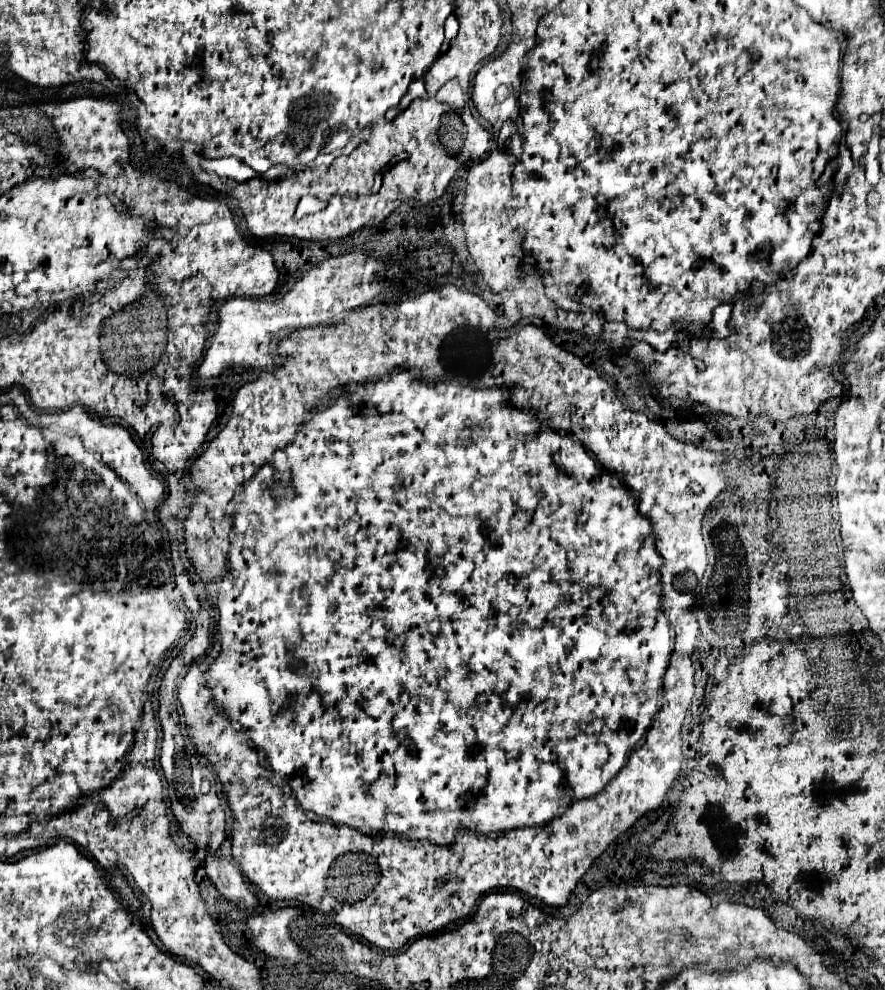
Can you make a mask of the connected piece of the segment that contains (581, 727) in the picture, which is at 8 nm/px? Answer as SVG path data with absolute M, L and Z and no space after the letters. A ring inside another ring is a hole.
M444 285L444 288L440 288L440 290L439 290L439 289L438 289L438 287L441 287L441 286L437 286L437 287L436 287L436 288L429 288L429 289L428 289L428 290L426 290L426 288L424 288L424 286L422 286L422 288L416 288L416 292L414 292L414 296L404 296L404 298L402 298L402 300L398 300L398 302L386 302L386 304L382 304L382 302L380 302L380 304L374 304L374 306L368 306L368 308L364 308L364 310L356 310L356 312L348 312L348 314L346 314L346 316L344 316L344 320L342 320L342 322L338 322L338 324L330 324L330 326L316 326L316 328L306 328L306 330L300 330L300 332L292 332L292 334L290 334L290 336L286 336L286 338L282 338L282 340L280 340L280 344L278 344L278 368L276 368L276 370L274 370L274 372L262 372L262 374L260 374L260 378L258 378L258 380L254 380L254 382L250 382L250 384L246 384L246 386L242 386L242 388L240 388L240 390L238 390L238 392L236 392L236 398L234 398L234 402L232 402L232 416L230 416L230 420L228 420L228 424L226 424L226 426L224 426L224 428L222 428L222 430L220 430L220 432L218 432L218 436L216 436L216 438L214 438L214 440L212 440L212 442L210 442L210 444L208 444L208 448L206 448L206 450L204 450L204 452L202 452L202 454L200 454L200 456L198 456L198 458L196 458L196 460L194 460L194 464L192 464L192 466L190 466L190 476L192 476L192 482L194 482L194 486L196 486L196 488L198 488L198 492L196 492L196 502L194 502L194 504L192 504L192 508L190 508L190 512L188 512L188 516L186 516L186 518L184 518L184 544L186 544L186 552L188 552L188 556L190 556L190 560L192 560L192 564L194 564L194 568L198 568L198 554L228 554L228 550L230 550L230 554L228 554L228 570L226 570L226 572L224 572L224 574L222 574L222 576L220 576L220 582L218 582L218 602L216 602L216 604L218 604L218 610L220 610L220 622L218 622L218 632L220 632L220 636L222 636L222 638L220 638L220 644L222 644L222 650L220 650L220 654L218 654L218 658L216 658L216 660L214 660L214 662L212 662L212 664L210 664L210 666L208 666L208 668L206 668L206 655L205 655L205 656L203 656L203 657L201 657L201 658L199 658L199 659L197 659L197 660L196 660L196 661L195 661L195 662L194 662L194 663L193 663L193 664L192 664L192 665L191 665L191 667L190 667L190 668L189 668L189 670L188 670L188 672L187 672L187 674L186 674L186 676L184 676L184 678L182 678L182 682L180 682L180 686L178 686L178 700L180 700L180 706L182 706L182 712L184 712L184 718L186 718L186 726L188 726L188 736L190 736L190 738L192 738L192 742L194 742L194 746L196 746L196 750L200 750L200 752L202 752L202 756L204 756L204 758L206 758L206 760L208 760L208 762L210 762L210 764L212 764L212 766L214 766L214 768L216 768L216 774L218 774L218 778L220 778L220 782L222 782L222 792L224 792L224 796L226 796L226 800L228 800L228 806L230 806L230 810L232 810L232 820L234 820L234 822L232 822L232 858L234 858L234 860L236 860L236 862L238 862L238 866L240 866L240 870L242 870L242 872L244 872L244 874L246 874L246 878L248 878L248 880L250 880L250 884L254 884L254 886L256 886L256 888L258 888L258 890L260 890L260 892L264 892L264 894L266 894L266 896L268 896L268 898L270 898L270 900L298 900L298 902L304 902L304 904L308 904L308 906L310 906L310 908L314 908L314 910L322 910L322 912L324 912L324 914L328 914L328 916L330 916L330 918L334 918L334 920L336 920L336 922L338 922L338 926L342 926L342 928L344 928L344 930L348 930L348 932L352 932L352 934L358 934L358 936L362 936L362 938L366 938L366 940L368 940L368 942L370 942L370 944L374 944L374 946L378 946L378 948L382 948L382 950L402 950L402 948L404 948L404 944L408 944L408 942L410 942L410 940L412 940L412 938L416 938L416 936L418 936L418 934L420 934L420 936L424 936L424 934L430 934L430 932L432 932L432 930L434 930L434 932L436 932L436 930L442 930L442 928L444 928L444 926L448 926L448 924L450 924L450 922L456 922L456 920L462 920L462 918L466 918L466 916L470 916L470 914L472 914L472 910L474 910L474 904L476 904L476 900L478 900L478 898L480 898L480 896L484 896L484 894L486 894L486 892L490 892L490 890L524 890L524 892L526 892L526 894L528 894L528 896L536 896L536 898L540 898L540 900L544 900L544 902L546 902L546 904L548 904L548 906L566 906L566 904L568 904L568 900L570 900L570 894L572 894L572 890L574 890L574 888L576 888L576 884L578 884L578 880L580 880L580 878L582 878L582 876L584 876L584 874L586 874L586 870L588 870L588 868L590 868L590 866L592 866L592 862L594 862L594 860L596 860L596 858L598 858L598 856L600 856L600 854L602 854L602 852L604 852L604 850L606 850L606 848L608 848L608 846L610 846L610 844L612 844L612 842L614 842L614 840L616 840L616 838L618 838L618 836L620 836L620 834L624 834L624 832L626 832L626 830L628 830L628 828L632 828L632 826L634 826L634 822L636 822L636 820L638 820L638 818L642 818L642 816L644 816L644 814L646 814L646 812L650 812L650 810L656 810L656 808L658 808L658 806L660 806L660 804L662 804L662 800L664 800L664 798L666 798L666 792L668 792L668 790L670 790L670 788L672 788L672 784L674 784L674 780L676 780L676 778L678 778L678 774L680 774L680 770L682 770L682 732L680 732L680 730L682 730L682 722L684 722L684 716L686 716L686 712L688 712L688 706L690 706L690 700L692 700L692 696L694 696L694 693L695 693L695 686L696 686L696 666L695 666L695 667L694 667L694 668L695 668L695 676L694 676L694 668L692 668L692 660L690 660L690 658L692 658L692 652L694 652L694 642L696 642L696 636L698 636L698 618L696 618L696 614L694 614L694 606L696 606L696 588L698 588L698 584L700 584L700 580L702 580L702 576L704 576L704 574L706 574L706 570L708 570L708 565L707 565L707 568L706 568L706 560L708 560L708 564L710 564L710 556L708 556L708 546L706 546L706 540L702 540L702 518L704 518L704 514L706 514L706 510L708 510L708 508L710 508L710 504L712 504L712 502L714 502L714 498L716 498L716 496L718 496L718 494L720 494L720 492L722 492L722 490L726 490L726 488L728 488L728 482L726 482L726 474L724 474L724 464L726 464L726 460L724 460L724 456L722 456L722 454L716 454L716 452L710 452L710 450L706 450L706 448L698 448L698 446L692 446L692 444L686 444L686 442L680 442L680 440L676 440L676 438L672 438L672 436L670 436L670 434L668 434L668 432L666 432L666 430L664 430L664 426L662 426L662 424L658 424L658 422L654 422L654 420L650 420L650 418L646 418L646 416L644 416L644 414L638 414L638 412L630 412L630 410L626 410L626 408L624 408L624 406L622 406L622 404L620 404L620 400L618 400L618 396L616 396L616 390L614 390L614 388L612 388L612 386L610 386L610 384L608 384L608 382L606 382L606 380L602 380L602 378L600 378L600 374L598 374L598 372L596 372L596 370L594 370L594 368L588 368L588 366L584 366L584 364L582 364L582 360L580 360L580 358L576 358L576 356L574 356L574 354L570 354L570 352L566 352L566 350L564 350L564 348L560 348L560 346L556 346L556 344L554 344L554 342L552 342L552 340L550 340L550 338L548 338L548 336L546 336L546 334L544 334L544 332L542 332L542 330L540 330L540 328L536 328L536 326L526 326L526 328L524 328L524 330L522 330L522 332L520 332L520 334L522 334L522 338L526 338L526 350L510 350L510 356L502 356L502 352L500 352L500 350L498 350L498 352L496 352L496 348L492 348L492 346L494 346L494 344L490 344L490 342L492 342L492 334L488 334L488 336L486 336L486 338L484 338L484 336L482 336L482 333L486 333L486 332L488 332L488 331L489 331L489 330L490 330L490 329L491 329L491 328L493 328L493 327L494 327L494 325L495 325L495 323L496 323L496 321L497 321L497 319L498 319L498 316L497 316L497 314L496 314L496 312L495 312L495 311L494 311L494 310L493 310L493 309L492 309L492 308L491 308L491 307L490 307L490 306L489 306L489 305L488 305L488 304L487 304L487 303L486 303L486 302L485 302L485 300L483 300L483 299L482 299L482 298L480 298L480 296L478 296L478 294L474 294L474 293L471 293L471 292L468 292L468 291L467 291L467 290L464 290L464 291L463 291L463 290L460 290L460 288L458 288L458 287L456 287L456 286L454 286L454 285ZM490 366L492 366L492 368L496 368L496 370L500 370L500 372L498 372L498 374L502 374L502 372L504 372L504 370L502 370L502 368L506 368L506 366L510 366L510 368L512 368L512 370L518 370L518 366L524 366L524 370L526 370L526 380L510 380L510 386L514 386L514 388L528 388L528 386L532 386L532 392L534 392L534 390L536 390L536 388L538 388L538 390L540 390L540 392L542 392L542 398L546 398L546 400L548 400L548 406L546 406L546 410L548 410L548 412L550 412L550 414L578 414L578 418L576 418L576 416L572 416L572 426L574 426L574 430L572 430L572 432L574 432L574 434L576 434L576 438L580 438L580 440L584 440L584 442L582 442L582 444L584 444L584 446L586 446L586 448L588 448L588 450L590 450L590 452L592 452L592 454L594 454L594 456L596 456L596 460L598 460L598 462L600 462L600 464L602 464L602 466L604 466L604 468L608 468L608 470L610 470L610 472L608 472L608 470L604 470L604 468L602 468L602 466L600 466L600 464L598 464L598 462L596 462L596 460L594 460L594 458L592 458L592 456L590 456L590 454L588 454L588 450L586 450L586 448L584 448L584 446L582 446L582 444L580 444L580 440L576 440L576 438L572 438L572 436L568 436L568 434L564 434L564 432L558 432L558 430L554 430L554 428L548 428L548 426L542 426L542 422L540 422L540 420L538 420L538 416L536 416L536 412L534 412L534 410L522 410L522 408L516 408L516 406L512 406L512 404L510 404L510 400L508 400L508 398L510 398L510 390L508 390L508 388L474 388L474 387L473 387L473 386L471 386L471 385L466 385L466 386L460 386L460 384L466 384L466 380L468 380L468 384L472 384L472 382L474 382L474 384L486 384L486 382L480 382L480 380L484 380L484 376L486 376L486 370L488 370L488 368L490 368ZM412 372L414 372L414 374L418 374L418 376L422 376L422 378L430 378L430 382L436 382L436 380L438 380L438 382L440 382L440 380L454 380L454 382L458 382L458 384L452 384L452 382L448 382L448 384L446 384L446 382L440 382L440 384L430 384L430 382L424 382L424 380L420 380L420 378L418 378L418 376L414 376L414 374L412 374ZM350 382L364 382L364 384L360 384L360 386L352 386L352 388L350 388L350 392L342 392L342 394L338 394L338 398L336 398L336 400L334 400L334 402L328 402L328 400L330 400L330 396L336 396L336 392L332 392L332 390L336 390L336 386L344 386L344 384L350 384ZM314 402L316 402L316 404L324 404L324 402L328 402L328 404L326 404L326 406L320 406L320 408L316 408L316 410L312 410L312 414L306 414L306 412L310 412L310 408L312 408L312 409L313 409L313 408L314 408L314 406L316 406L316 404L314 404ZM612 472L616 472L616 474L620 474L620 476L622 476L622 478L624 478L624 482L626 482L626 484L628 484L628 486L630 486L630 490L628 490L628 488L626 488L626 486L624 486L624 484L622 484L622 482L620 482L620 478L616 478L616 476L614 476L614 474L612 474ZM214 702L216 702L216 710L218 710L218 712L220 712L220 714L226 714L226 716L228 716L228 718L230 718L230 720L234 720L234 722L238 722L238 724L240 724L240 726L242 726L242 730L244 730L244 732L246 732L246 734L248 734L248 738L250 738L250 740L252 740L252 744L254 744L254 746L256 746L256 748L258 748L258 750L262 750L262 752L264 752L264 758L266 758L266 760L268 760L268 764L270 764L270 768L272 768L272 770L268 770L268 768L262 768L262 766L260 766L260 758L258 758L258 752L256 752L256 750L254 750L254 748L250 748L250 746L248 746L248 742L246 742L246 740L244 740L244 738L242 738L242 736L240 736L240 738L238 738L238 740L236 740L236 734L234 734L234 742L228 742L228 736L216 736L216 718L212 718L212 716L210 716L210 718L204 718L204 710L212 710L212 704L214 704ZM272 772L274 772L274 774L276 774L276 776L280 776L280 780L282 780L282 782L284 782L284 786L288 786L288 788L290 788L290 790L292 790L292 794L296 794L296 798L294 798L294 796L292 796L292 794L290 794L290 792L284 792L284 790L282 790L282 788L280 788L280 786L278 786L278 784L276 784L276 780L274 780L274 774L272 774ZM304 810L308 810L308 812L314 812L314 814L316 814L316 816L318 816L318 818L322 818L322 820L330 820L330 822L314 822L314 820L310 820L310 818L308 818L308 816L306 816L306 812L304 812ZM460 830L478 830L478 832L482 832L482 836L478 836L478 834L470 834L470 832L460 832ZM376 834L400 834L400 836L406 836L406 838L412 838L412 840L402 840L402 838L398 838L398 836L388 836L388 838L378 838L378 836L376 836Z

